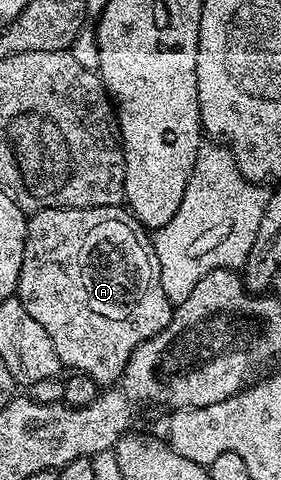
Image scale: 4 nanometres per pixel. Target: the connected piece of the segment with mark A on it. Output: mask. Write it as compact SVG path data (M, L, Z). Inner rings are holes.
M123 207L47 208L31 213L16 290L26 313L54 342L61 365L72 372L85 372L98 386L116 383L130 354L168 325L174 307L162 290L155 243Z

